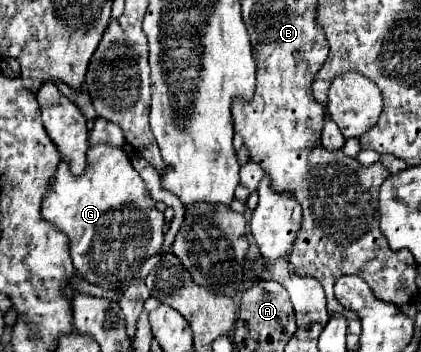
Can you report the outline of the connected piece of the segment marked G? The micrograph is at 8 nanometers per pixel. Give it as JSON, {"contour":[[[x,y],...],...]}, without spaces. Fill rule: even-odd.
{"contour":[[[98,144],[88,150],[88,166],[78,178],[70,174],[68,164],[64,160],[60,162],[52,190],[46,194],[40,214],[46,222],[50,222],[54,228],[68,236],[74,268],[84,280],[104,290],[118,290],[134,282],[146,258],[156,254],[164,242],[164,216],[154,208],[154,204],[156,202],[150,198],[142,178],[126,158],[124,150],[116,146]]]}

